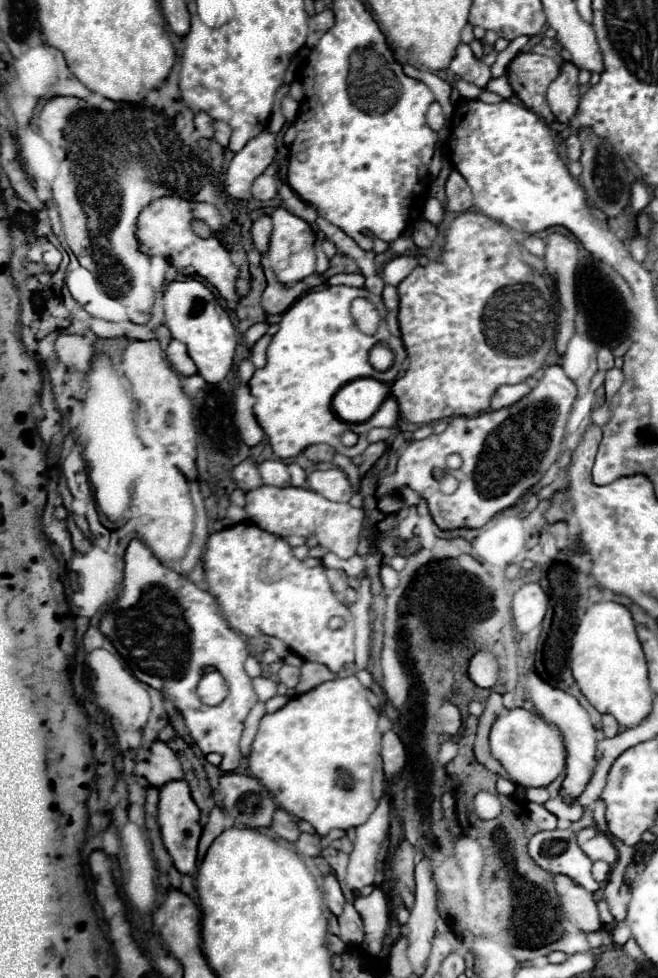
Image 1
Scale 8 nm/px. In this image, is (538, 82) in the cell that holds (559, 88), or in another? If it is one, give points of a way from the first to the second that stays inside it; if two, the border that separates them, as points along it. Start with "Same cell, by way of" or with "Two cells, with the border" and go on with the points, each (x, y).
Two cells, with the border (557, 121), (548, 105), (547, 90), (550, 83), (559, 75), (560, 61)

